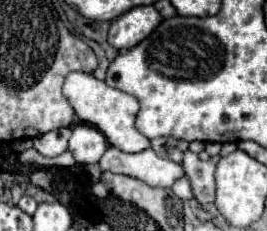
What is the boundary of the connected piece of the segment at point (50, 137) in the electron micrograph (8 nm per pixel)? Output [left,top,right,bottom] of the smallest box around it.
[33,129,71,157]

